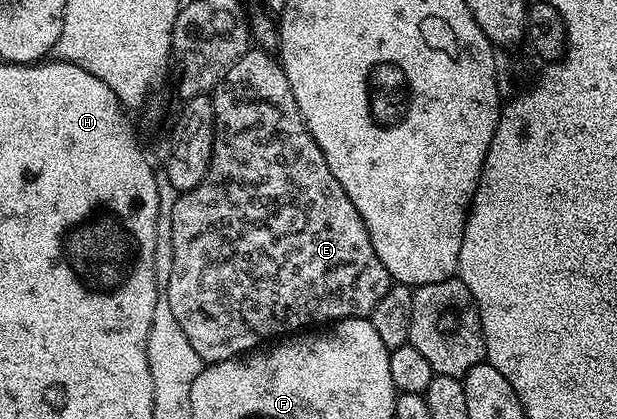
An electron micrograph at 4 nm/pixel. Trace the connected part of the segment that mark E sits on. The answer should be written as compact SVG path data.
M248 49L216 84L211 100L215 114L213 153L201 185L197 185L197 189L182 192L173 205L173 269L169 273L169 309L173 309L173 317L177 317L177 325L181 325L185 337L189 337L189 345L193 345L197 357L201 357L204 364L220 363L246 355L268 341L275 341L316 325L330 325L340 319L370 316L377 301L381 301L381 297L385 297L385 293L393 285L391 274L387 272L385 265L381 265L381 257L377 257L377 249L373 249L373 241L369 241L361 213L357 213L353 201L349 201L345 189L341 189L341 181L333 177L333 169L329 169L317 141L307 132L301 109L297 109L297 97L293 97L293 89L289 85L289 77L285 77L282 63L268 50Z

